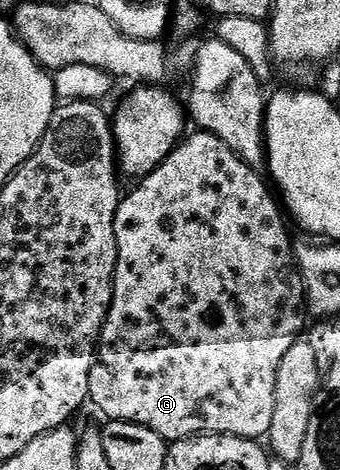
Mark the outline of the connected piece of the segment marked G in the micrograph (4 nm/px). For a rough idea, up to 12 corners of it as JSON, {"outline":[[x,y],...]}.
{"outline":[[203,130],[117,207],[89,399],[257,441],[305,283]]}

